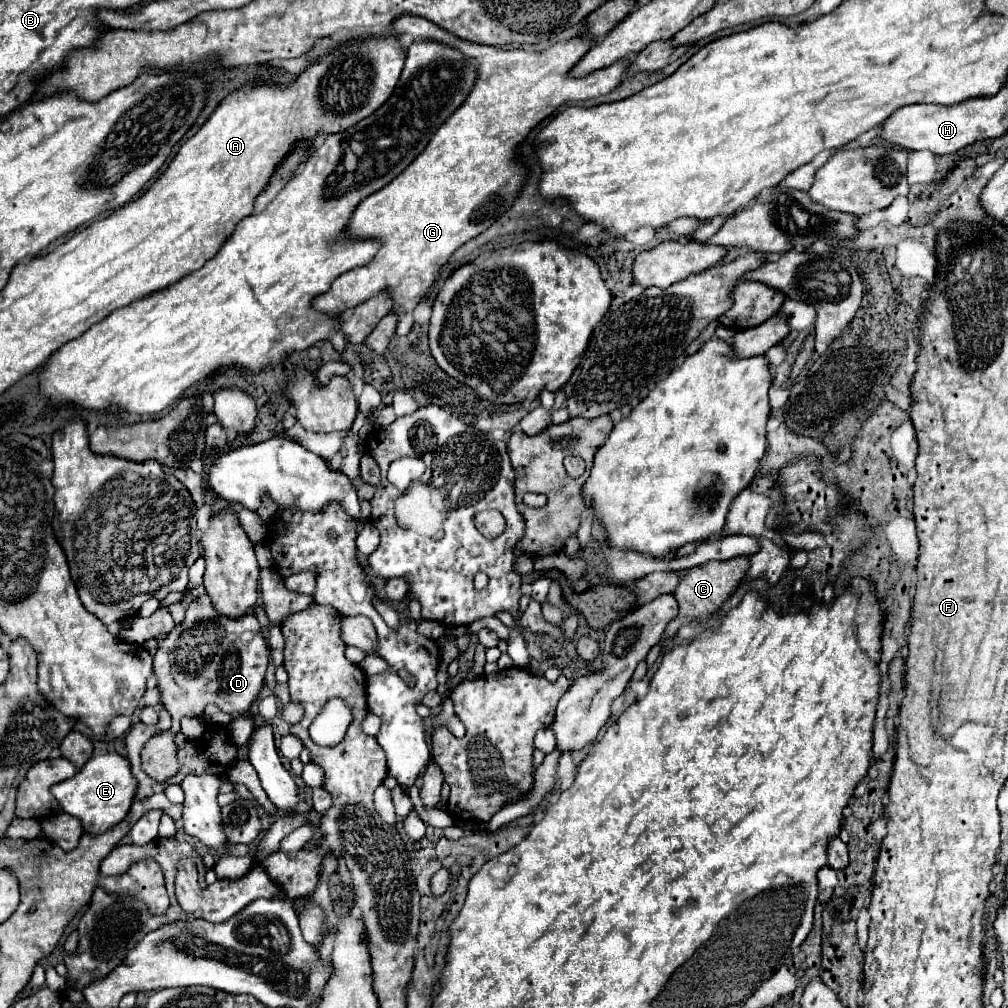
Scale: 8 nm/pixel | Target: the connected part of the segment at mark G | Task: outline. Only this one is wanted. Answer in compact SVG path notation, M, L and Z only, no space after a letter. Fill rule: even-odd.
M399 15L391 27L399 35L409 35L411 39L431 39L439 43L447 43L449 47L461 49L465 55L475 57L479 63L477 67L477 81L467 95L467 99L461 103L461 107L435 131L423 153L403 171L399 173L389 185L379 189L377 193L363 199L357 209L353 211L347 227L345 237L349 239L377 239L381 243L379 253L361 267L355 267L353 271L343 273L337 277L331 285L331 289L319 297L313 299L313 309L321 311L329 317L341 317L347 309L357 307L359 303L367 301L369 297L375 297L379 293L391 293L393 297L393 309L391 313L399 315L397 323L397 335L407 335L413 327L413 309L429 289L429 285L435 281L439 269L447 263L447 259L453 255L457 247L467 243L469 239L477 237L481 231L491 227L499 215L511 207L513 199L517 197L523 181L525 181L525 169L515 163L515 149L517 145L527 137L527 133L545 117L549 117L557 107L569 103L569 101L585 101L593 97L607 95L617 87L621 81L627 63L615 63L611 67L599 69L589 73L587 77L567 77L567 71L581 59L583 51L589 49L587 39L569 39L569 41L557 41L549 45L543 51L525 51L525 49L495 49L491 45L479 45L471 41L463 41L455 37L453 33L441 29L439 25L421 19L417 15Z

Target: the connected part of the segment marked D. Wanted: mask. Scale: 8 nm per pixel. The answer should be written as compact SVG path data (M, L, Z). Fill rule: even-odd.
M207 593L197 595L187 607L183 623L159 643L153 657L161 705L173 719L171 731L179 731L183 717L199 717L209 703L231 715L231 721L245 715L263 687L267 663L269 647L255 615L229 619L213 609Z

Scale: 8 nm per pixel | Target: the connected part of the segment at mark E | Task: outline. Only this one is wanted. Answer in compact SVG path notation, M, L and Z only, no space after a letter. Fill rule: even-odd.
M105 753L91 757L75 777L51 787L51 795L59 801L63 813L77 817L87 835L99 835L117 825L127 815L133 793L135 793L135 779L131 775L129 759L121 757L119 753Z

